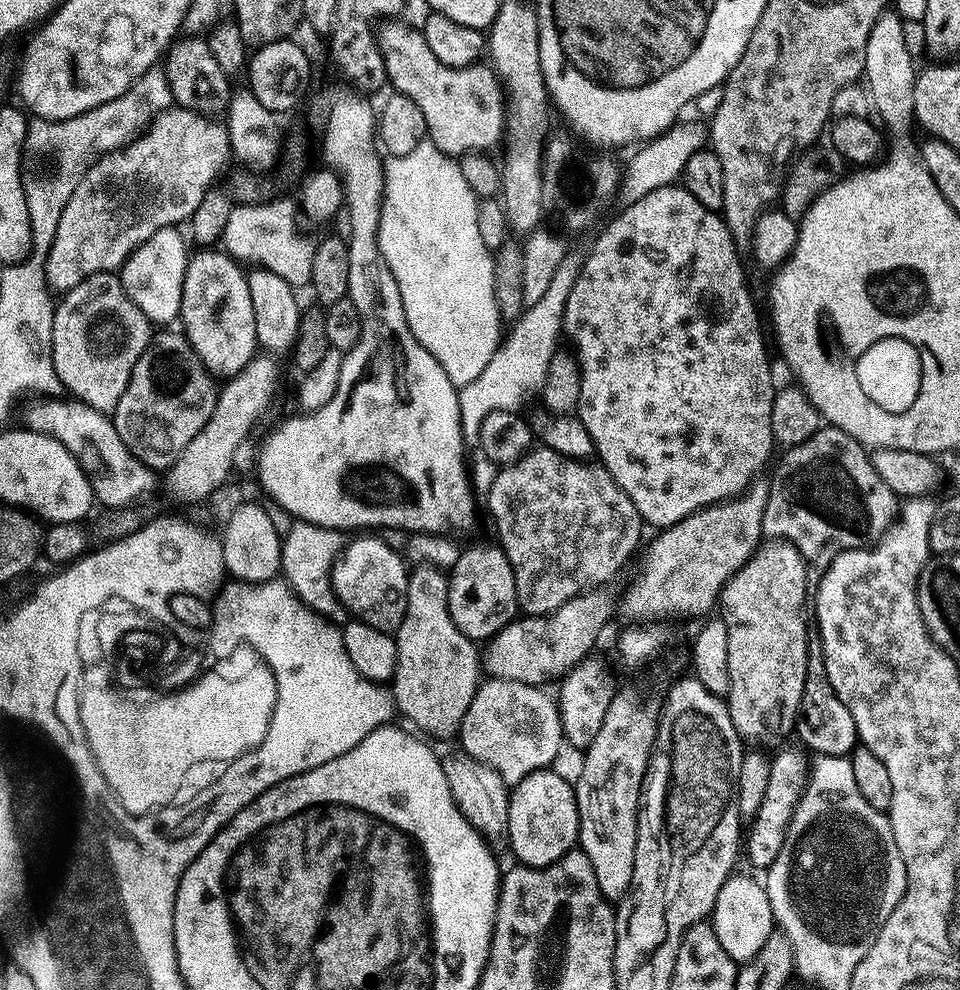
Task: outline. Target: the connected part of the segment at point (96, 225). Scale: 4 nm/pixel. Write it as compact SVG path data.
M173 106L161 112L137 140L118 152L108 152L95 160L90 170L86 170L82 182L74 186L74 194L70 194L62 218L58 218L58 230L44 267L49 289L63 294L94 274L115 273L129 254L150 238L150 234L183 225L183 220L184 223L191 221L194 210L198 210L198 202L202 202L208 189L217 183L216 175L227 166L231 156L228 130L219 119L204 116L193 108Z

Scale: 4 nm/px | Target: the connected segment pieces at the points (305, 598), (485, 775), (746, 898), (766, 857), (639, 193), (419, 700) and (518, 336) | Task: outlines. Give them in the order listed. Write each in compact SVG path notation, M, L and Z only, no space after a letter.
M296 520L293 528L283 533L281 546L282 576L298 599L320 616L340 626L349 619L350 613L332 589L332 568L343 552L346 537L343 531Z
M462 750L455 751L441 759L447 785L451 788L451 796L459 806L460 812L484 837L489 847L498 852L500 849L504 850L509 840L509 798L511 796L509 785L492 767L478 762Z
M739 874L729 876L722 890L718 890L710 923L718 942L722 942L722 950L726 950L726 954L730 954L732 960L743 962L754 958L754 954L762 950L762 946L774 931L767 887L761 881L759 884L752 876L739 876Z
M799 747L796 748L784 748L780 753L772 756L770 782L766 786L762 806L758 806L758 814L751 817L752 829L749 832L747 829L746 839L742 844L746 856L748 852L749 862L760 870L767 870L774 862L774 858L778 858L778 850L782 850L782 842L786 838L788 824L792 821L800 795L804 793L804 786L810 771L810 760Z
M678 122L662 135L643 143L628 164L625 163L618 193L619 201L623 205L633 204L653 190L671 187L683 175L686 162L690 160L691 155L709 143L710 130L705 123L704 125L684 123Z
M417 563L409 571L405 617L394 635L396 672L390 681L390 691L397 713L404 715L413 729L421 728L416 730L425 737L448 740L452 736L453 739L482 683L482 652L477 641L462 634L450 616L445 569Z
M574 250L567 251L560 263L547 291L537 304L525 308L522 315L509 327L509 334L503 337L501 344L496 348L495 354L491 356L490 362L486 364L486 369L482 370L478 378L470 383L459 387L459 416L462 426L464 441L467 445L475 445L479 438L480 426L483 418L494 411L517 411L521 409L521 404L528 394L537 393L544 387L546 373L550 368L550 361L557 352L558 340L562 338L563 324L566 308L566 300L574 288L577 278L580 277L581 266L583 264L583 255L576 254Z

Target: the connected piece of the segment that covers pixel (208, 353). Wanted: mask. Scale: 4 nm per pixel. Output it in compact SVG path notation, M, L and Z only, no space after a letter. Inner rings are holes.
M200 250L197 256L195 253L189 259L188 269L184 275L182 306L178 320L179 323L184 323L183 331L192 341L192 349L200 353L208 371L217 378L231 378L238 375L258 352L254 302L250 298L250 286L245 269L224 250L212 251L216 250Z

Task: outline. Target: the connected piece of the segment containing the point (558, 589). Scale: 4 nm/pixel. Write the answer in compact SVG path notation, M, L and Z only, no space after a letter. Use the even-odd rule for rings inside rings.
M543 446L533 447L520 460L503 465L486 493L486 500L500 535L498 543L514 570L516 603L525 616L556 612L566 606L570 598L607 585L604 583L614 579L620 567L632 555L637 555L641 547L640 531L646 528L626 490L614 482L603 466L596 462L581 462Z

